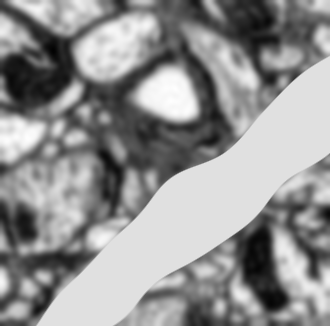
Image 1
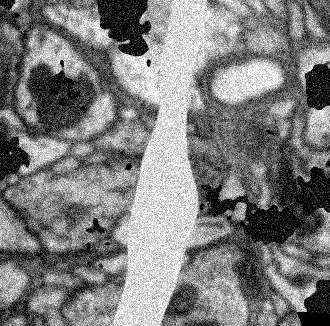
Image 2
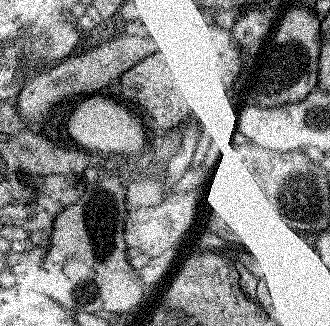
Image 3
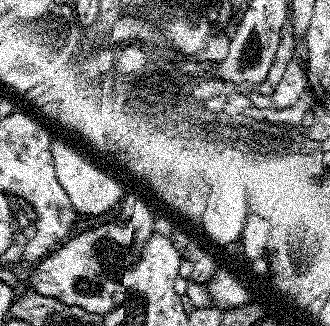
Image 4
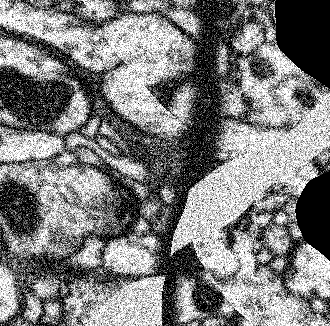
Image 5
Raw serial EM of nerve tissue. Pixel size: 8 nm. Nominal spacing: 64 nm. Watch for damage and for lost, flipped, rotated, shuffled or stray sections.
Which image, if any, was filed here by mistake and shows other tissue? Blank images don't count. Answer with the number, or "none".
none

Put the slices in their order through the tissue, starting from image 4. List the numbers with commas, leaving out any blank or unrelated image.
4, 2, 1, 5, 3

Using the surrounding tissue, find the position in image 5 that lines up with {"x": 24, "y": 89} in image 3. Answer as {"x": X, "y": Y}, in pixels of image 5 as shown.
{"x": 229, "y": 43}

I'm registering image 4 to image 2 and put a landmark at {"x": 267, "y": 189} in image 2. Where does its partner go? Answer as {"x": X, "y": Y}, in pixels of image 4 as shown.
{"x": 211, "y": 95}

